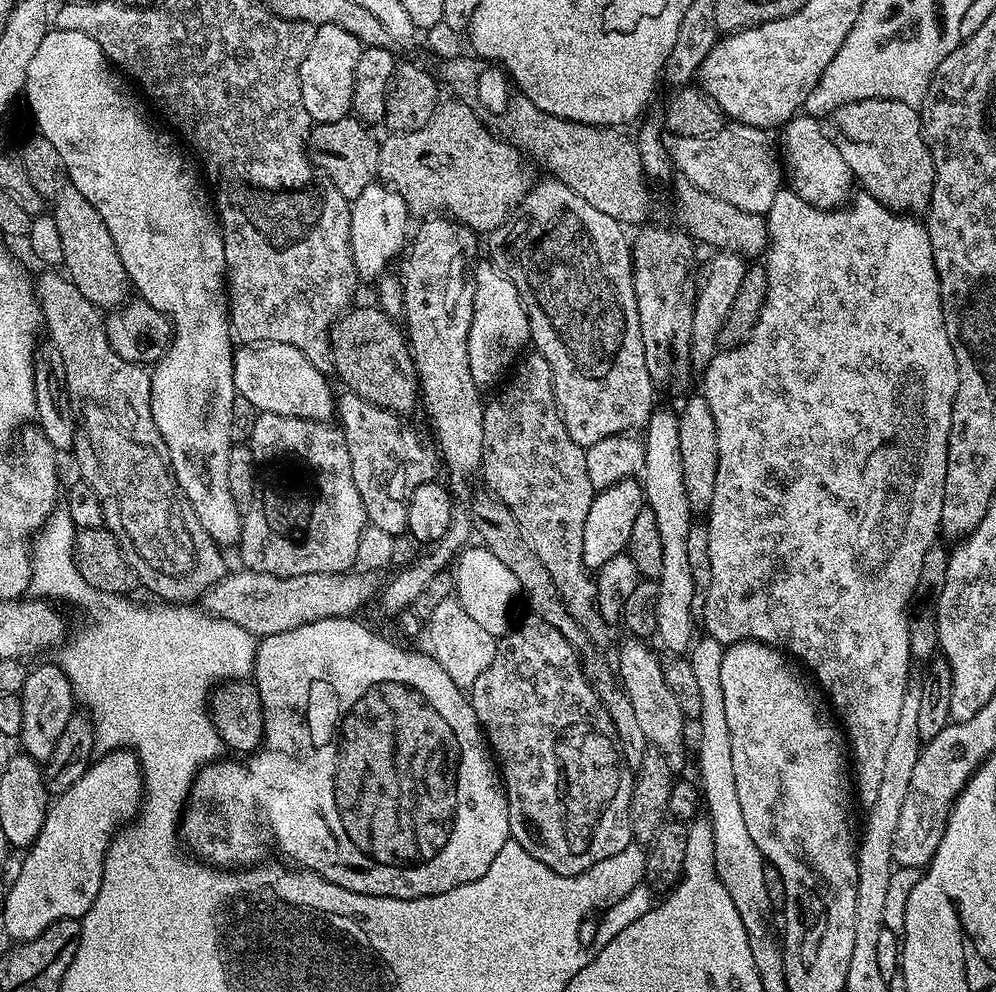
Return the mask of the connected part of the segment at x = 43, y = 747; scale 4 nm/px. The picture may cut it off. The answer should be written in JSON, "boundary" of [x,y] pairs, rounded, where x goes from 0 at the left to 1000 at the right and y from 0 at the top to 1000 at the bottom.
{"boundary":[[[59,668],[40,669],[36,674],[28,677],[26,688],[20,697],[22,708],[22,736],[18,743],[18,750],[22,753],[23,761],[29,762],[31,766],[43,768],[54,760],[54,752],[58,752],[58,743],[66,728],[74,720],[74,703],[72,693],[61,675]]]}

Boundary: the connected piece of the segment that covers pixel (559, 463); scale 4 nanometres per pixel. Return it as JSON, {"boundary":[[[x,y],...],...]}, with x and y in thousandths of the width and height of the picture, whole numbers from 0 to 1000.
{"boundary":[[[540,357],[533,358],[527,358],[513,372],[512,378],[505,384],[506,392],[494,404],[486,407],[484,466],[480,476],[481,479],[486,479],[486,488],[490,491],[487,493],[510,511],[528,546],[532,546],[532,554],[536,554],[536,558],[540,558],[544,566],[544,571],[552,575],[558,600],[568,615],[572,615],[576,627],[580,627],[582,634],[594,644],[599,654],[606,655],[614,645],[615,634],[600,615],[598,586],[595,578],[587,574],[584,563],[584,534],[588,531],[588,518],[592,518],[596,499],[592,482],[588,482],[588,458],[581,448],[575,446],[572,438],[568,438],[562,414],[558,411],[554,378],[548,361]]]}

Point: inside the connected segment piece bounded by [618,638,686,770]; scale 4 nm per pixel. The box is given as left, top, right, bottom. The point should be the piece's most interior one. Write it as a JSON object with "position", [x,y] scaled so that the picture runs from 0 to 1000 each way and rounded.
{"position":[644,679]}

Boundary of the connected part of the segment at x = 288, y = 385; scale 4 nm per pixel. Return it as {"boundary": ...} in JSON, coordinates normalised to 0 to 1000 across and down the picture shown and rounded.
{"boundary":[[[246,347],[233,360],[233,388],[239,398],[257,410],[258,416],[270,415],[304,423],[332,424],[335,419],[335,395],[326,376],[295,349]]]}

